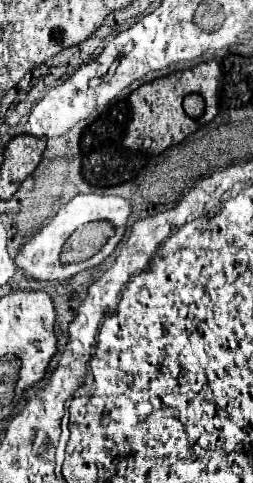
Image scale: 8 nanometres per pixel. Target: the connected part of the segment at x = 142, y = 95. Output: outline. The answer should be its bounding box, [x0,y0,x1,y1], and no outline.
[123,60,221,154]

